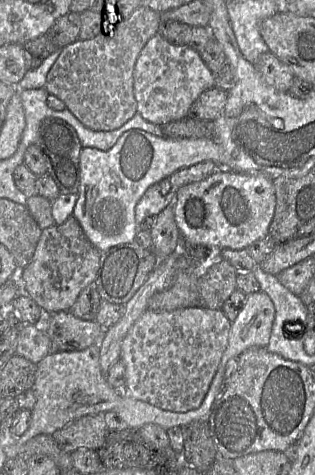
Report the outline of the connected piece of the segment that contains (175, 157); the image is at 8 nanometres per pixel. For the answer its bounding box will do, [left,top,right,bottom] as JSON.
[73,129,223,252]

